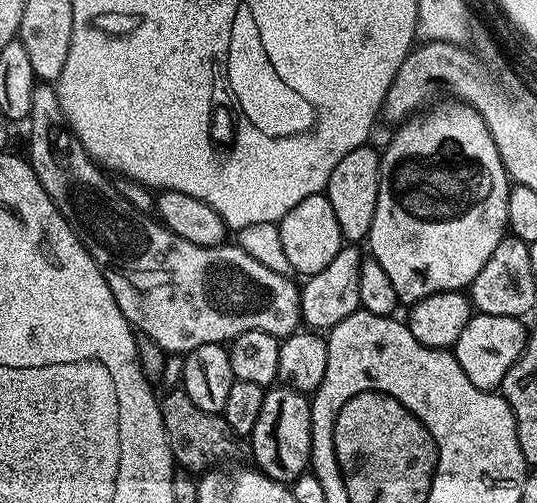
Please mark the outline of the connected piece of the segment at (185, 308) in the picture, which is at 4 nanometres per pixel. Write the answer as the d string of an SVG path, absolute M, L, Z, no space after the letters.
M35 84L29 125L28 160L50 204L58 208L60 215L64 215L67 223L74 228L75 235L82 240L83 247L98 262L110 293L115 296L126 320L166 354L185 355L196 347L229 343L244 335L244 331L257 329L285 339L299 328L302 321L302 295L299 286L294 286L295 282L291 278L270 271L237 244L200 247L196 243L188 243L188 239L180 239L180 235L166 228L161 221L141 213L128 203L128 199L122 198L113 180L105 177L107 174L99 168L93 157L86 154L73 129L66 124L58 90L53 84Z

